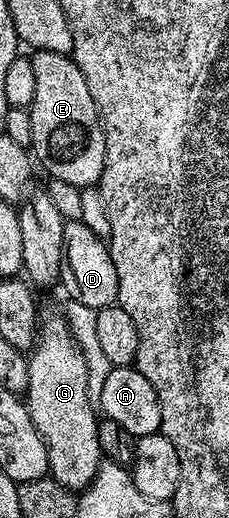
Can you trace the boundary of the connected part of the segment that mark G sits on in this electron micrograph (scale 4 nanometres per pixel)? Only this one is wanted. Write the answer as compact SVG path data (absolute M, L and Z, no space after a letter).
M53 314L46 322L44 319L40 323L37 345L33 347L28 359L29 371L27 372L27 388L23 395L24 404L29 409L31 420L47 448L48 477L63 484L63 488L74 492L84 492L88 490L95 472L101 467L103 461L97 431L99 414L95 409L95 403L87 396L87 360L77 347L72 329L64 317L60 318L59 315Z

